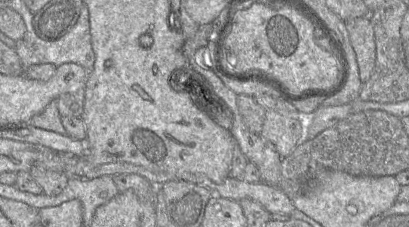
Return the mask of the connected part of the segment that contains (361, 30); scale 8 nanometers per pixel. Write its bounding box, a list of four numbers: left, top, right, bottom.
[344,17,376,83]

